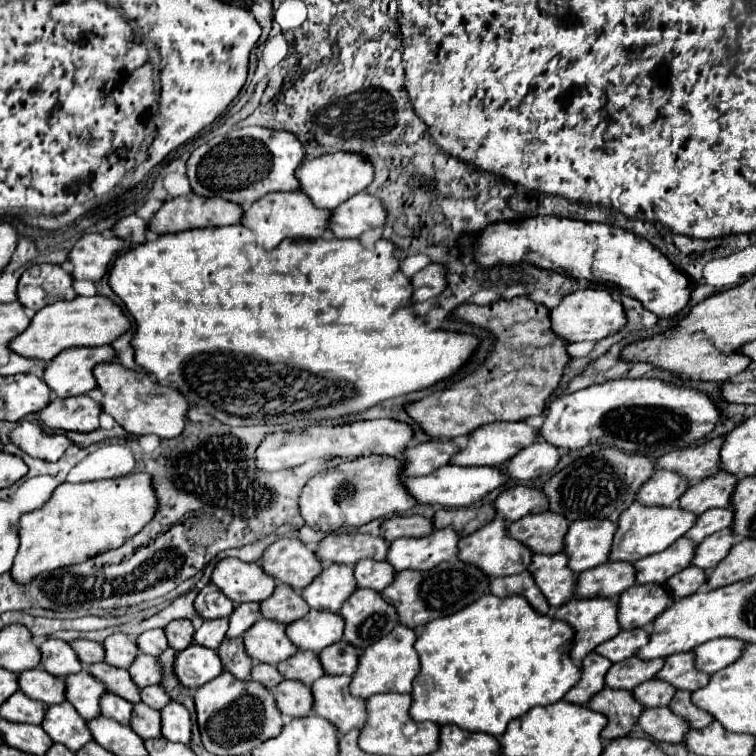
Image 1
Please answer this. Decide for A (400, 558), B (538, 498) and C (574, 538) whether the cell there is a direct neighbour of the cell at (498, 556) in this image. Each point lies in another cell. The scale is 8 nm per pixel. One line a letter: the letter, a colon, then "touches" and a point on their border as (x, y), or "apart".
A: touches (457, 547)
B: touches (503, 519)
C: apart

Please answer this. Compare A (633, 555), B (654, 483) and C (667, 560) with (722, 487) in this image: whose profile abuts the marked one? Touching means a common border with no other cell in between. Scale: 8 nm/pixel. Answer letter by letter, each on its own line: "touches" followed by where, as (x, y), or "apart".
A: touches (687, 510)
B: touches (681, 495)
C: apart

